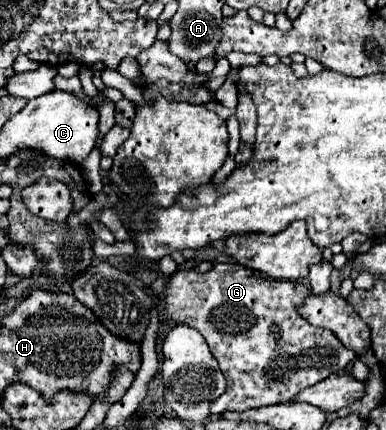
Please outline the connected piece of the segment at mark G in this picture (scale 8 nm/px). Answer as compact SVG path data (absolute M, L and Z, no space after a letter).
M233 262L215 264L205 274L197 270L179 270L169 276L167 292L163 298L163 324L167 324L169 328L179 324L197 328L207 340L213 356L217 358L227 378L227 392L211 404L213 414L223 414L225 410L243 412L249 408L289 402L299 390L315 386L317 382L325 380L335 372L343 372L357 358L357 354L345 348L331 330L315 328L299 318L297 310L309 294L311 290L301 282L267 280L267 276Z

